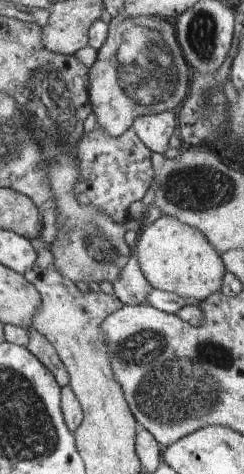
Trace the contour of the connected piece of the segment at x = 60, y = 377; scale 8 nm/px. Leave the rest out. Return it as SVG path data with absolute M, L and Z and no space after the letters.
M29 327L28 331L29 343L27 343L26 348L53 373L53 377L56 378L62 389L64 386L69 386L70 379L67 369L61 363L61 359L59 359L59 355L57 355L57 351L55 351L53 345L35 328Z

